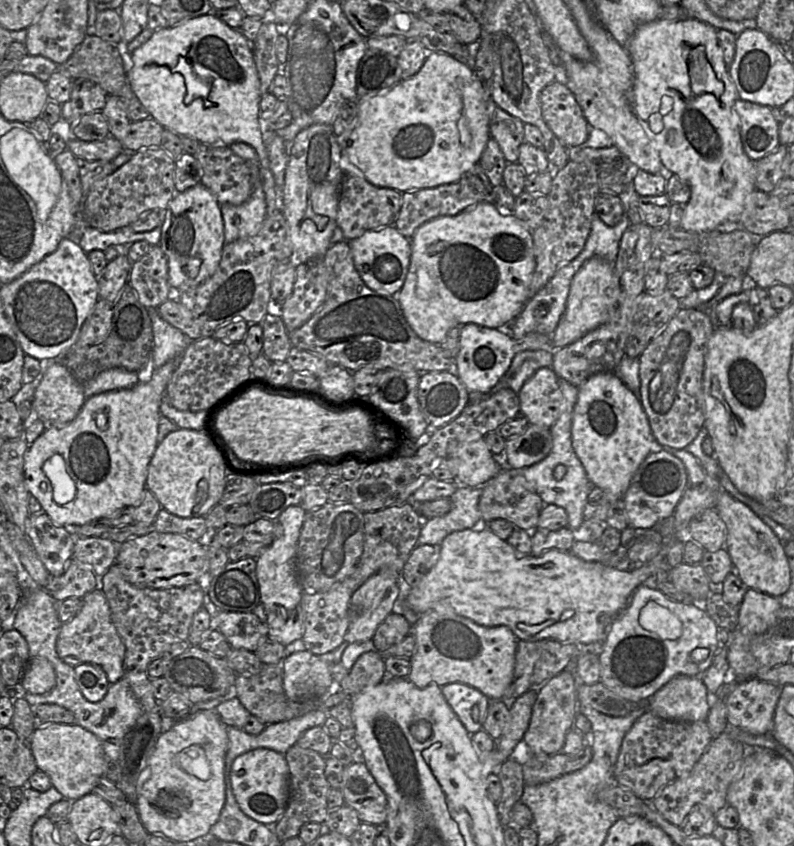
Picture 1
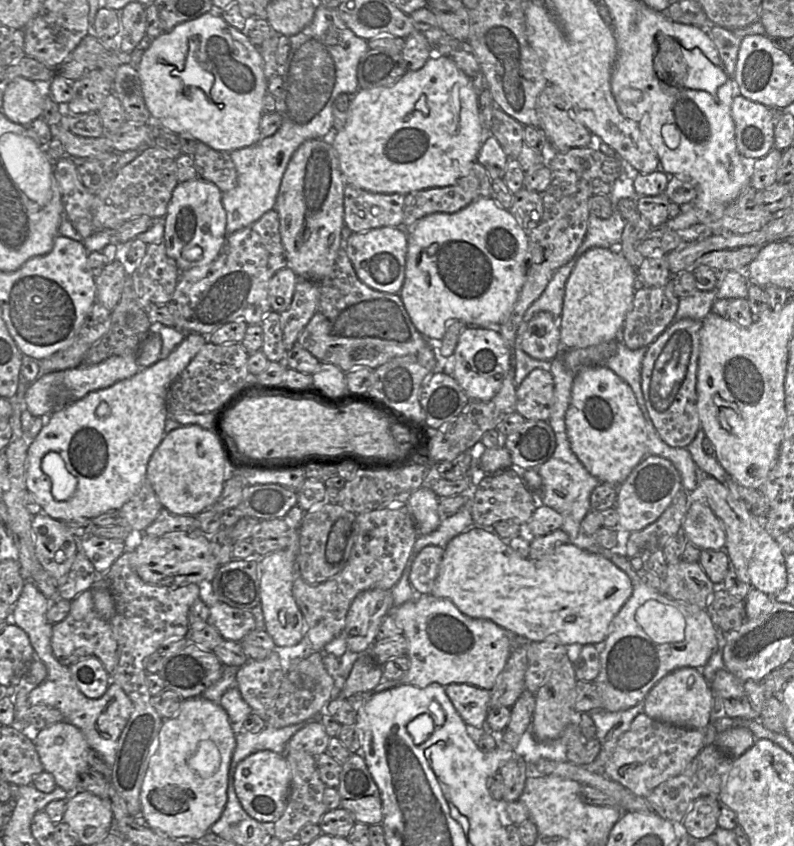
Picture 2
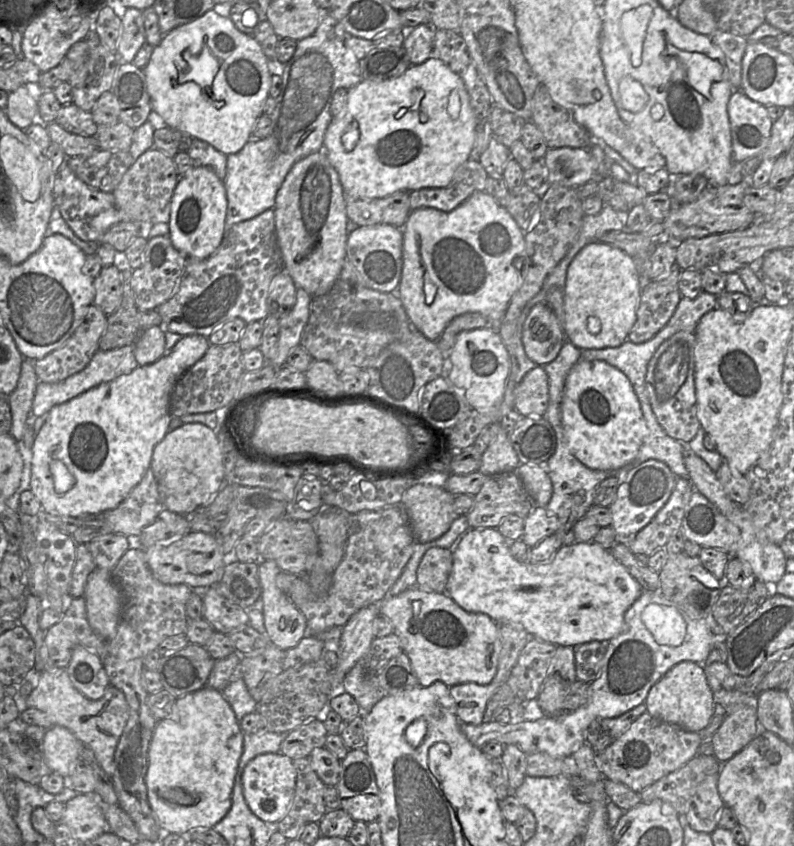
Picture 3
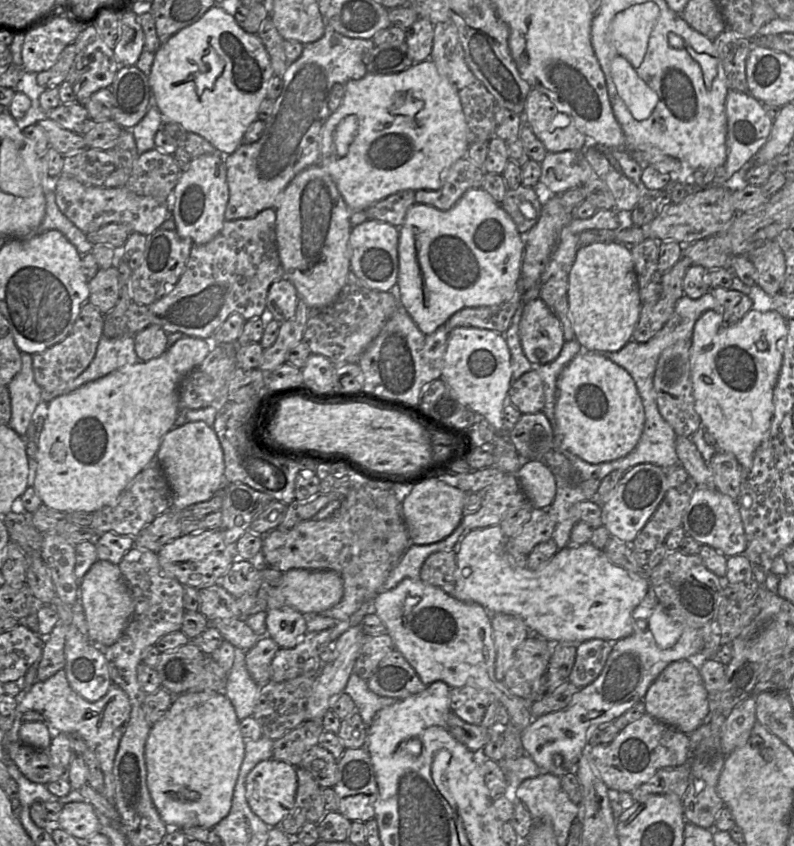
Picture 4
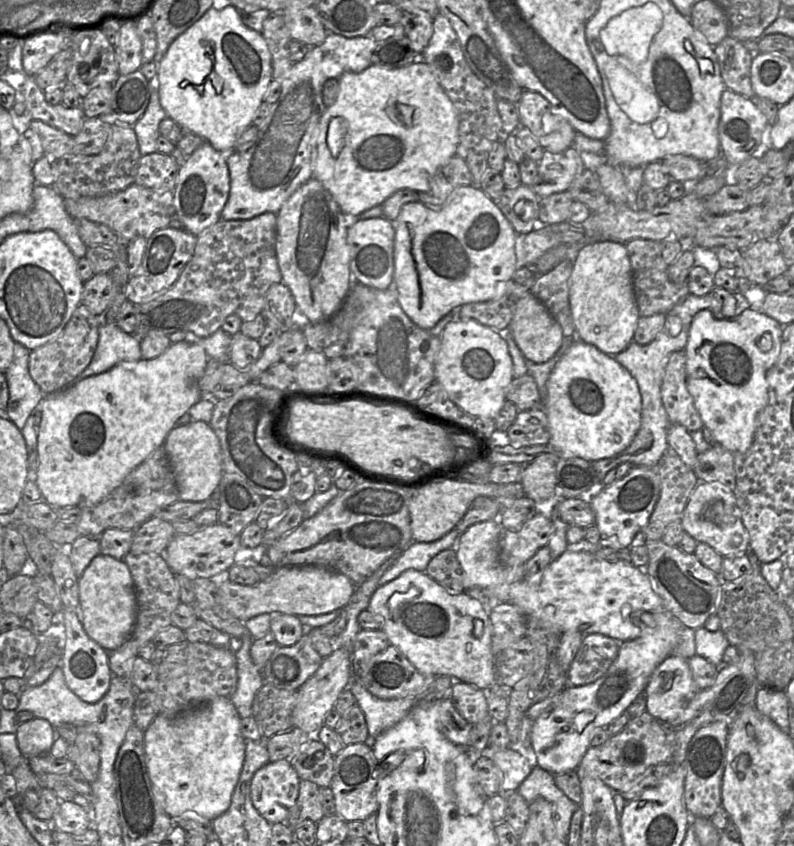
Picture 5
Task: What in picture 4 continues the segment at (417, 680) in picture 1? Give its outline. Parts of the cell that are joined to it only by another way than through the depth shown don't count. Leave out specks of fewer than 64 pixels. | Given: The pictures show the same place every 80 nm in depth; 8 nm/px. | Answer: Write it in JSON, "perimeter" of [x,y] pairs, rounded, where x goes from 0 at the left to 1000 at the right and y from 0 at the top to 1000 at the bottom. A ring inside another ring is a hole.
{"perimeter":[[[510,683],[491,697],[480,697],[470,708],[470,723],[482,734],[497,767],[510,777],[535,810],[558,805],[567,813],[594,810],[617,822],[620,829],[634,833],[651,862],[661,862],[670,852],[666,830],[646,820],[634,805],[623,800],[625,767],[618,726],[602,713],[587,713],[530,684]]]}

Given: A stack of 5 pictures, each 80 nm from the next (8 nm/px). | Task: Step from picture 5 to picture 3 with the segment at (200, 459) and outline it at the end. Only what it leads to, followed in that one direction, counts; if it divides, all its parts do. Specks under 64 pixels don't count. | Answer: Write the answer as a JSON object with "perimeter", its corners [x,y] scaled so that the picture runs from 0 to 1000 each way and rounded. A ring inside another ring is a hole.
{"perimeter":[[[234,500],[213,509],[195,527],[191,556],[207,599],[228,609],[262,596],[282,573],[281,534],[271,509],[254,500]]]}

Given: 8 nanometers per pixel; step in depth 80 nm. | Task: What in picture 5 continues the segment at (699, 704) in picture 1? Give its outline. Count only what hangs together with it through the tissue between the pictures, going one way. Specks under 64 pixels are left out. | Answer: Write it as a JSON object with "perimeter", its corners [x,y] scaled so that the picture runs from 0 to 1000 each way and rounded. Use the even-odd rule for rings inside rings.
{"perimeter":[[[841,775],[821,796],[811,816],[815,842],[849,861],[856,861],[866,832],[880,816],[866,779]]]}

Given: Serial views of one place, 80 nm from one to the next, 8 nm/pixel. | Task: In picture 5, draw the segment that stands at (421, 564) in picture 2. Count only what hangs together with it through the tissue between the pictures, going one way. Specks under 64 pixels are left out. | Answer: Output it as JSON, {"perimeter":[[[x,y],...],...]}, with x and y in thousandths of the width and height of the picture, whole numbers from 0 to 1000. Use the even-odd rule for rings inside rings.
{"perimeter":[[[569,649],[553,652],[538,668],[535,677],[557,691],[565,702],[587,700],[583,691],[583,673]]]}

